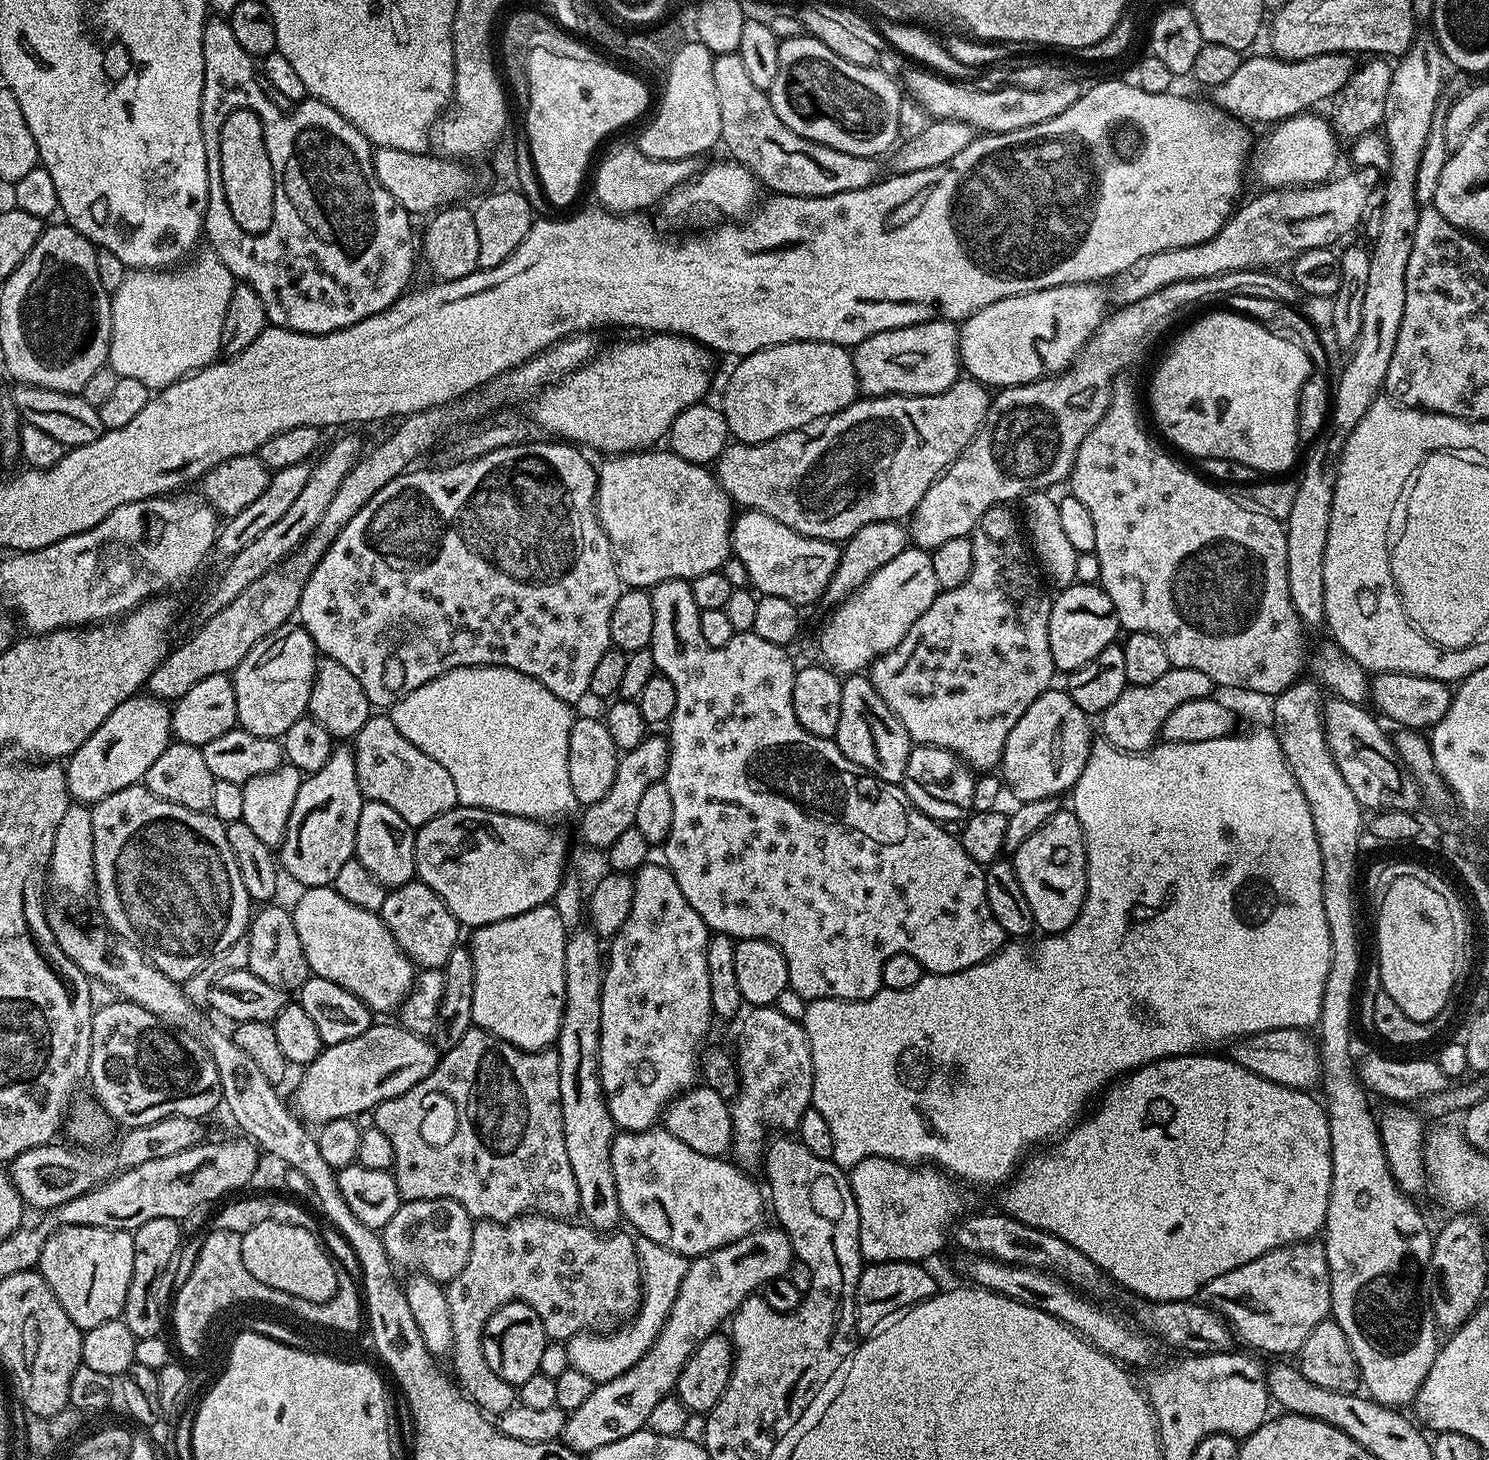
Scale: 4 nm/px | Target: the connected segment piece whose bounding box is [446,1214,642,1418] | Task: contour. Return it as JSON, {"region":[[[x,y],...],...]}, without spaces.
{"region":[[[543,1214],[518,1216],[504,1224],[493,1220],[479,1221],[472,1230],[468,1264],[462,1266],[456,1277],[447,1281],[446,1291],[452,1327],[450,1361],[452,1360],[452,1368],[456,1371],[454,1378],[464,1395],[489,1417],[499,1418],[503,1412],[518,1403],[517,1389],[498,1378],[494,1370],[486,1366],[486,1354],[482,1354],[482,1334],[486,1322],[490,1314],[498,1311],[503,1304],[517,1300],[530,1306],[530,1310],[534,1310],[534,1314],[542,1318],[542,1326],[552,1342],[567,1342],[579,1332],[615,1329],[619,1320],[627,1321],[635,1316],[637,1308],[640,1307],[642,1277],[636,1240],[628,1237],[623,1230],[613,1231],[607,1236],[603,1231],[597,1231],[584,1222],[572,1223],[576,1222]]]}

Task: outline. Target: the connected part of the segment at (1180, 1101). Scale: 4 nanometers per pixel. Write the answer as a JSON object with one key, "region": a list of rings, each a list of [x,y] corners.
{"region":[[[1204,1054],[1167,1056],[1164,1060],[1155,1060],[1152,1064],[1144,1064],[1127,1073],[1122,1082],[1113,1083],[1103,1093],[1104,1101],[1093,1116],[1085,1115],[1079,1123],[1059,1137],[1058,1142],[1029,1155],[1019,1165],[1020,1180],[1013,1179],[1003,1189],[1002,1208],[1007,1215],[1026,1226],[1054,1234],[1062,1238],[1062,1242],[1070,1242],[1074,1250],[1082,1250],[1090,1262],[1098,1265],[1105,1277],[1113,1276],[1122,1287],[1129,1288],[1134,1295],[1140,1296],[1136,1298],[1145,1301],[1191,1300],[1200,1293],[1202,1286],[1206,1286],[1206,1282],[1214,1282],[1218,1274],[1246,1266],[1246,1262],[1254,1262],[1254,1258],[1275,1248],[1313,1239],[1324,1227],[1326,1206],[1330,1202],[1332,1155],[1325,1105],[1319,1099],[1316,1101],[1311,1091],[1284,1089],[1278,1082],[1270,1082],[1246,1070],[1241,1064],[1235,1064],[1230,1058],[1224,1057],[1223,1060],[1220,1056],[1200,1055]]]}

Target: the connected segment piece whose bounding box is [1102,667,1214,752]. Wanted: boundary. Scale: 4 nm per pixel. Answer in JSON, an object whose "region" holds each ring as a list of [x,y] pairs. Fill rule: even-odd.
{"region":[[[1171,667],[1166,674],[1162,674],[1162,678],[1158,678],[1158,682],[1150,682],[1150,686],[1133,684],[1118,694],[1117,700],[1102,713],[1103,739],[1121,752],[1147,752],[1161,739],[1162,726],[1177,706],[1182,706],[1182,702],[1212,696],[1213,692],[1212,679],[1202,674],[1202,670]]]}

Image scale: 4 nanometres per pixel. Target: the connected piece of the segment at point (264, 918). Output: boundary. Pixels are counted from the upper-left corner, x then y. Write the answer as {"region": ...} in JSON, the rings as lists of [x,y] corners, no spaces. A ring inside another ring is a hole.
{"region":[[[276,902],[261,908],[264,909],[261,912],[259,909],[251,917],[246,933],[250,946],[250,962],[247,969],[269,986],[274,986],[285,994],[295,993],[305,984],[310,973],[306,954],[302,954],[302,942],[298,942],[298,932],[294,930],[294,918],[287,907],[279,908]]]}

